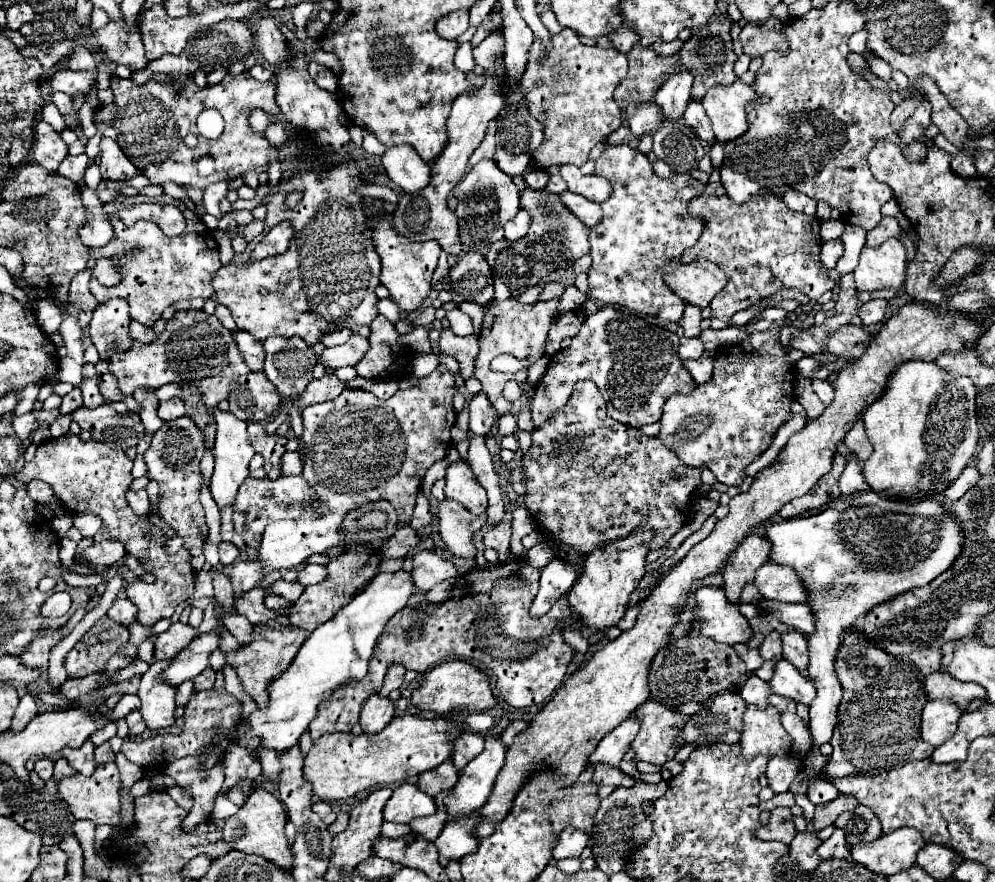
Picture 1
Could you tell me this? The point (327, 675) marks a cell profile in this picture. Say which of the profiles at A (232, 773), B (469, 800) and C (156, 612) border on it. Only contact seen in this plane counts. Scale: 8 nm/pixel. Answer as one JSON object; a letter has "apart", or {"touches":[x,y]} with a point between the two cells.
{"A":{"touches":[246,749]},"B":"apart","C":"apart"}

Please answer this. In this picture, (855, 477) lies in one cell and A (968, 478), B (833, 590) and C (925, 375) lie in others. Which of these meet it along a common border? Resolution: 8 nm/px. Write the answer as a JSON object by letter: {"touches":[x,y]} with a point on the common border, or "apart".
{"A":"apart","B":{"touches":[854,493]},"C":{"touches":[863,476]}}

